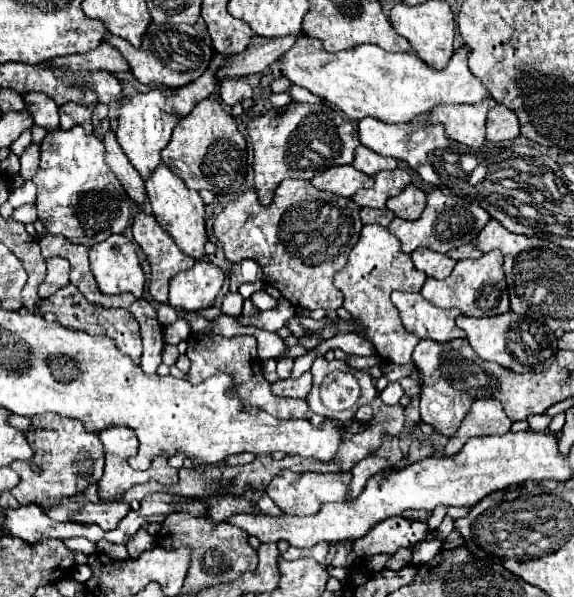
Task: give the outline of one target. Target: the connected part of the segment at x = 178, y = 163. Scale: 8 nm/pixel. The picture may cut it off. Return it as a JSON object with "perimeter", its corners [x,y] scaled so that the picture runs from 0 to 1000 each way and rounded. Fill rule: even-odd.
{"perimeter":[[[361,164],[340,178],[340,184],[315,198],[301,218],[294,245],[280,255],[280,268],[298,278],[319,305],[336,318],[368,318],[378,328],[416,322],[430,295],[430,245],[423,224],[392,181]]]}

